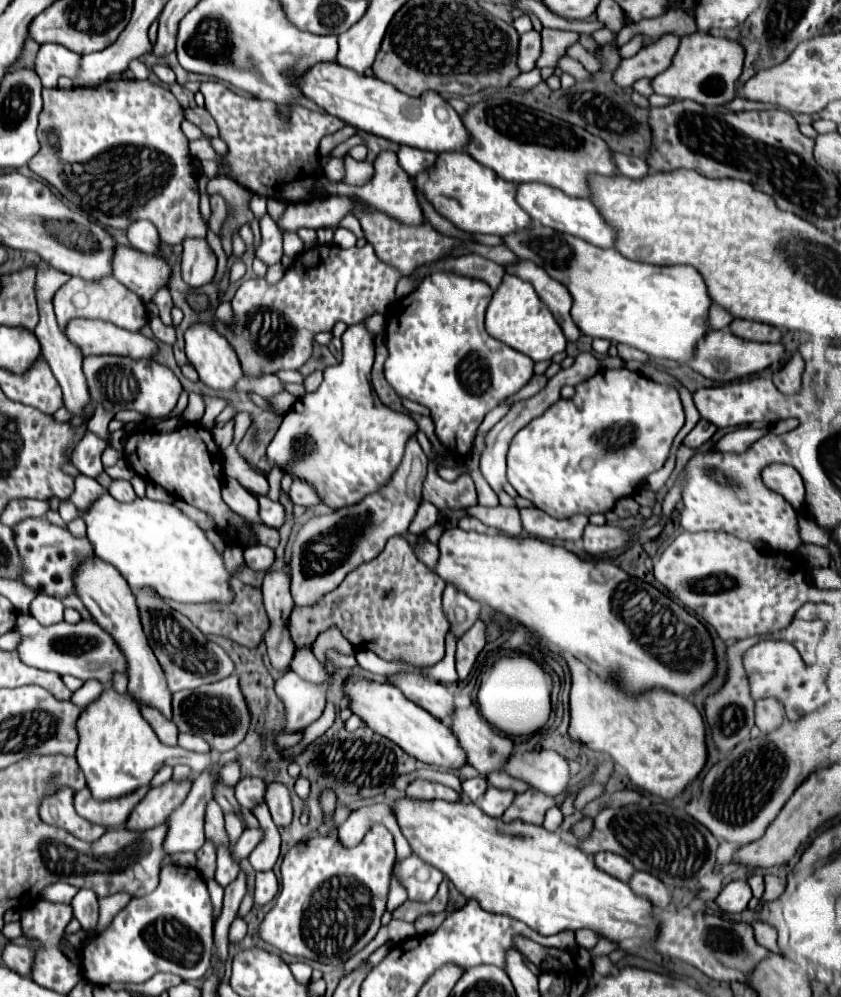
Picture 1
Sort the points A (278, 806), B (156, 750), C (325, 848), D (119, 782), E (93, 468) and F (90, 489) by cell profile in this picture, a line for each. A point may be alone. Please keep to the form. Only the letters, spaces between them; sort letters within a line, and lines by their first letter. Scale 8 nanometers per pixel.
A
B D
C
E
F

